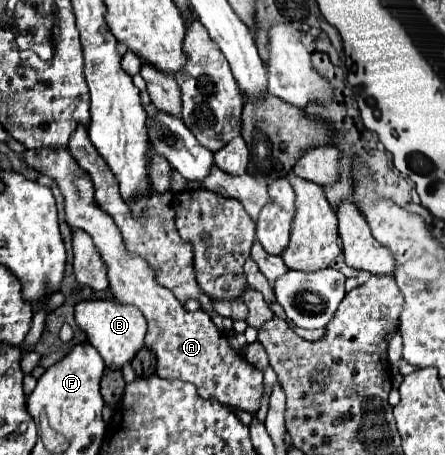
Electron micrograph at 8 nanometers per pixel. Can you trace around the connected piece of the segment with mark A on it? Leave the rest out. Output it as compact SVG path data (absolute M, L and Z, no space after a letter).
M45 149L45 151L25 151L23 153L29 167L37 169L43 175L53 177L59 183L59 189L65 197L65 215L67 223L73 229L83 229L93 237L95 247L99 249L103 261L107 261L109 289L113 291L119 303L135 305L147 319L145 347L157 355L157 375L163 379L183 379L193 383L201 397L217 399L219 403L243 409L255 415L261 407L263 397L263 371L247 363L237 351L231 349L227 335L219 333L215 323L205 311L187 311L175 295L155 281L153 269L143 261L143 257L129 253L123 245L121 233L111 215L101 211L93 199L93 183L79 169L67 149Z

